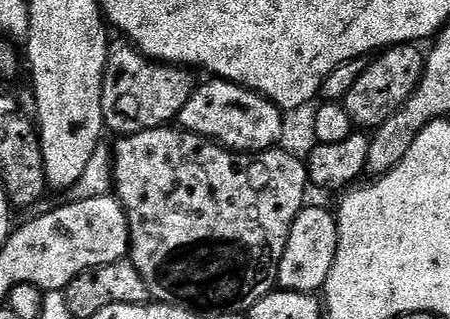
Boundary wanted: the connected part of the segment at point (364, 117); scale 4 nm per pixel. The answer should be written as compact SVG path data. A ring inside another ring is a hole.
M398 45L382 50L372 60L374 63L370 62L366 66L355 85L351 85L351 93L347 93L343 102L358 128L376 129L383 121L387 121L387 117L391 117L391 113L405 104L407 97L411 97L425 71L425 55L417 50L413 45Z

